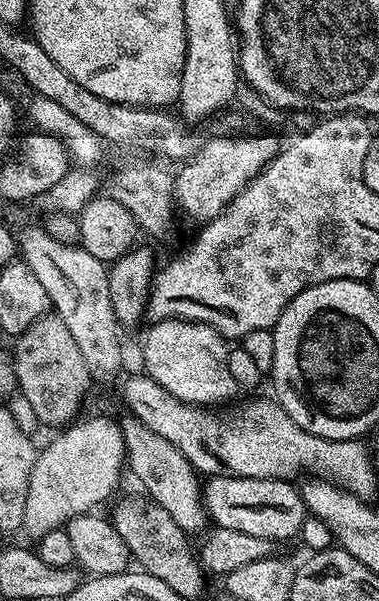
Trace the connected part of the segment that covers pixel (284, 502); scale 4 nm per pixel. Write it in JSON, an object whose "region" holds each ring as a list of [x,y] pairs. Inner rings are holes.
{"region":[[[212,475],[203,482],[203,502],[207,511],[214,511],[214,515],[211,520],[215,522],[217,526],[222,523],[230,523],[230,529],[239,528],[235,523],[232,523],[234,519],[234,501],[238,499],[238,495],[234,493],[242,493],[242,489],[248,489],[248,493],[254,493],[254,489],[260,485],[260,489],[268,489],[266,485],[270,485],[272,491],[278,493],[278,511],[276,511],[276,505],[270,505],[268,509],[266,507],[256,507],[256,509],[247,509],[242,514],[242,517],[238,518],[240,522],[239,527],[248,529],[246,535],[258,535],[262,539],[273,543],[279,543],[279,541],[288,541],[291,537],[295,538],[300,532],[302,523],[306,516],[306,510],[304,508],[304,499],[299,488],[296,489],[291,480],[276,481],[271,477],[270,479],[254,479],[253,477],[226,477],[223,475]],[[244,483],[250,483],[250,487],[244,487]]]}

